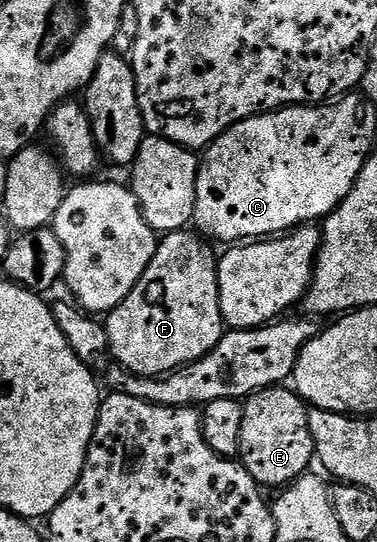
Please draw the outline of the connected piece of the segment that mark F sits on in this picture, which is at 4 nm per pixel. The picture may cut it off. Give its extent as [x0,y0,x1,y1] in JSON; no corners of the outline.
[104,229,224,378]

